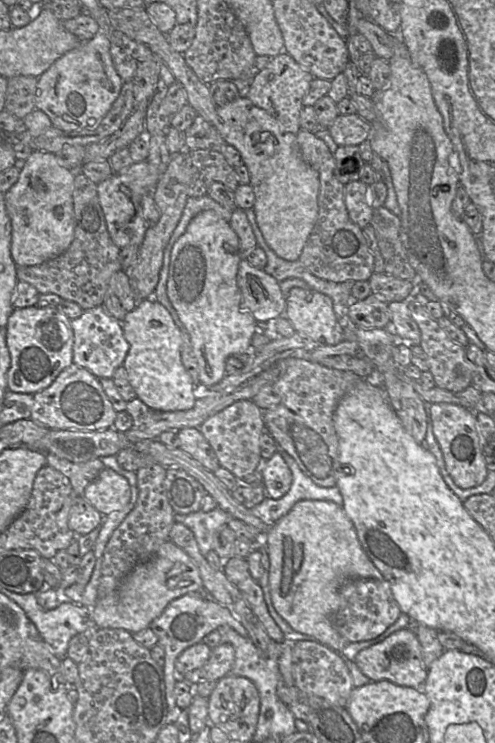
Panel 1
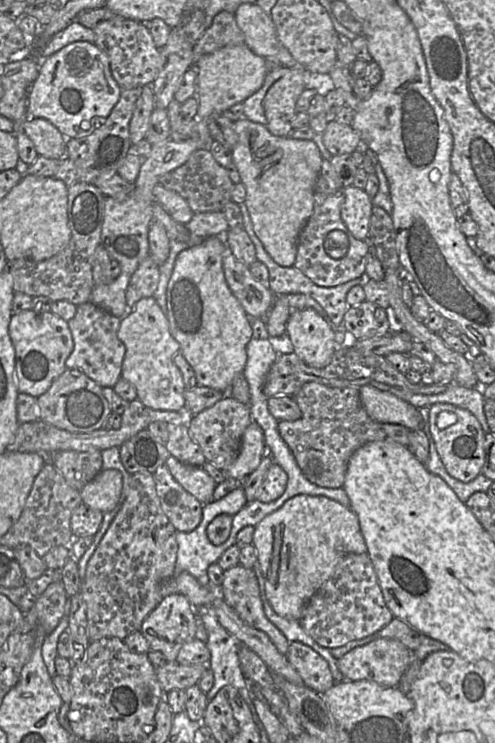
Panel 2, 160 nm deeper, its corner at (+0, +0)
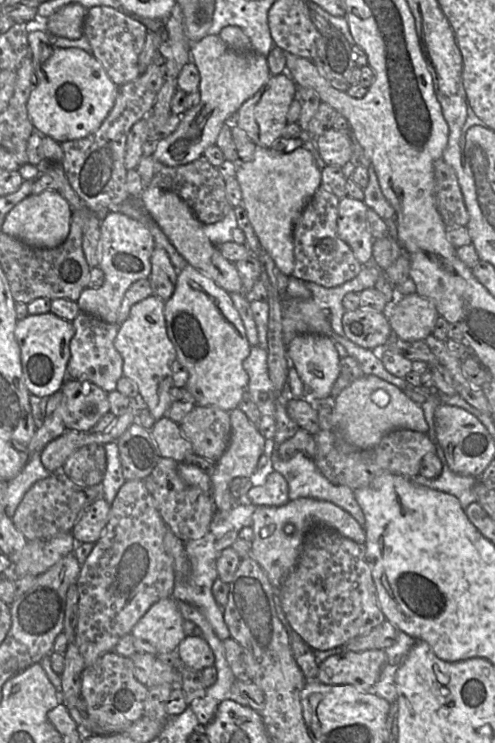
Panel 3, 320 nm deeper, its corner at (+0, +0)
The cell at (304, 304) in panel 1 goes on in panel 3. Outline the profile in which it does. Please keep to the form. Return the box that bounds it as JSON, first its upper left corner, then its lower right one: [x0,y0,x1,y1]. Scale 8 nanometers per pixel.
[288,334,340,403]

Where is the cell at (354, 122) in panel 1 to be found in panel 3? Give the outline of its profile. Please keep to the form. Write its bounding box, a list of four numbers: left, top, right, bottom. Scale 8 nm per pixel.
[316,129,352,166]

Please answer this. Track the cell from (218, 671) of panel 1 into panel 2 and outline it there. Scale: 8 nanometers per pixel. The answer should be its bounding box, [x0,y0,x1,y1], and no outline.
[155,660,208,693]

